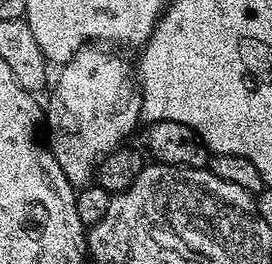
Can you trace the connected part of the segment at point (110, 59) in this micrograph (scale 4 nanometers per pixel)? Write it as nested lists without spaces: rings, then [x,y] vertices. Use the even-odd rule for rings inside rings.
[[[87,46],[80,49],[69,62],[61,65],[59,72],[62,73],[54,84],[50,105],[47,108],[45,105],[44,108],[44,124],[45,127],[46,124],[50,127],[50,140],[48,139],[50,153],[54,155],[56,162],[60,163],[60,168],[75,188],[87,187],[93,181],[99,162],[119,147],[125,141],[122,140],[125,136],[132,135],[138,120],[143,119],[142,93],[135,69],[133,72],[129,62],[121,60],[117,54],[119,55],[117,51],[107,50],[102,46]]]

